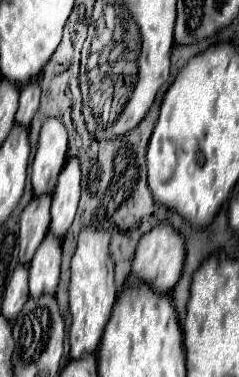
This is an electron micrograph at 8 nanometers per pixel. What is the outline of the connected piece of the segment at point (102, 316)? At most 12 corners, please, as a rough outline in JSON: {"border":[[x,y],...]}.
{"border":[[83,228],[71,258],[71,358],[93,354],[115,302],[111,234]]}

